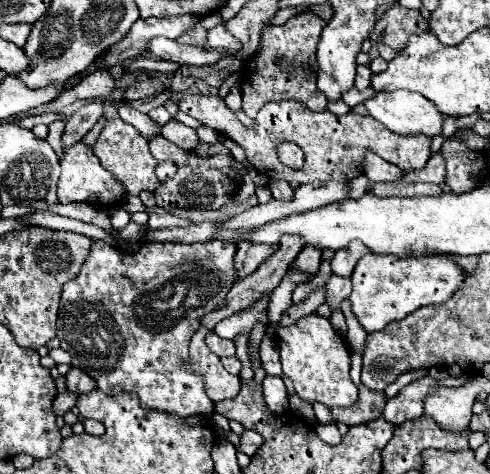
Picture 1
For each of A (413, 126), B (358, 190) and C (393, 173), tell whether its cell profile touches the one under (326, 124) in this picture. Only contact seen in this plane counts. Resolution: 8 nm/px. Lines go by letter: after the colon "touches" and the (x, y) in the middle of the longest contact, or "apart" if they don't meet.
A: touches (395, 131)
B: touches (356, 177)
C: touches (382, 159)

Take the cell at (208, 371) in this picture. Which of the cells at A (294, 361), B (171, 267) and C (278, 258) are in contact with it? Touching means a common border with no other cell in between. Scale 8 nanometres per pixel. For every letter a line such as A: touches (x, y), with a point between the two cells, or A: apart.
A: apart
B: touches (195, 371)
C: touches (207, 327)

